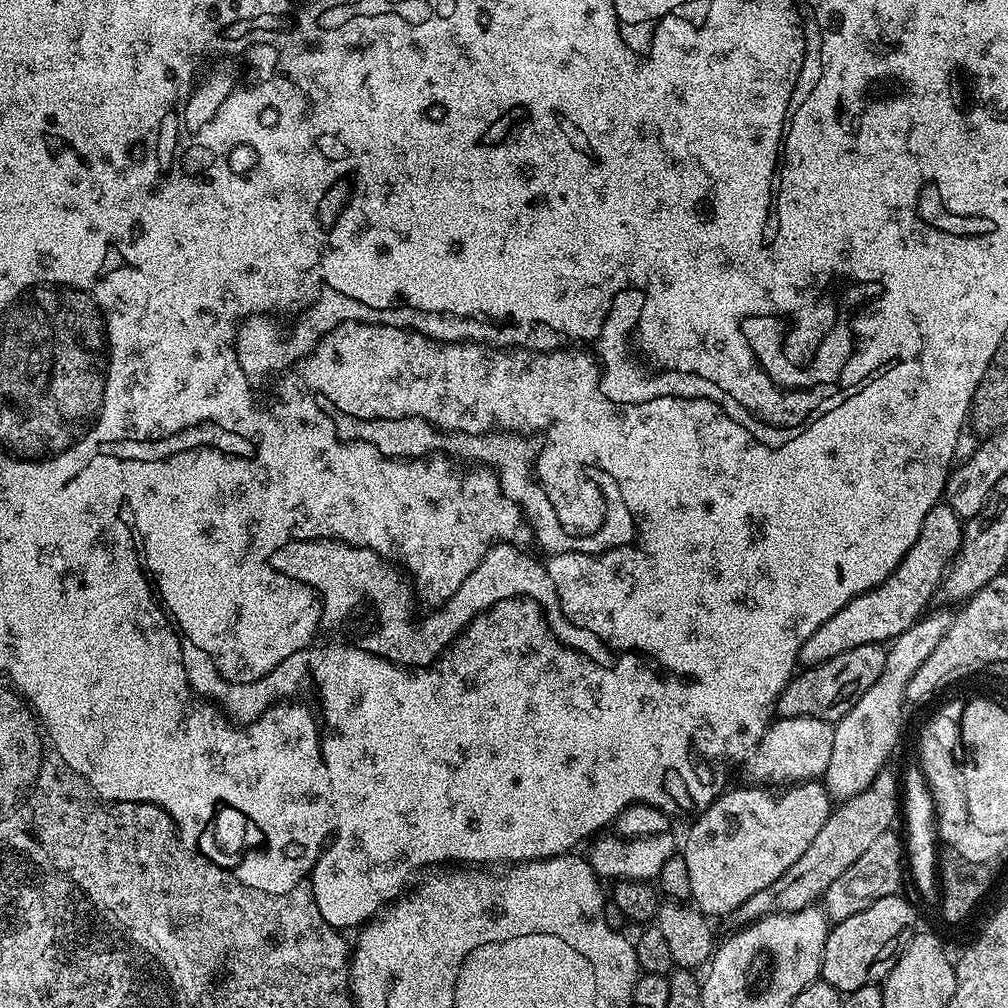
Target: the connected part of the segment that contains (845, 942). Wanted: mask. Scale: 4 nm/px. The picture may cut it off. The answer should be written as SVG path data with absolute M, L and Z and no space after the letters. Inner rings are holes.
M897 894L878 898L874 906L862 910L862 914L853 914L851 918L837 920L829 927L826 946L822 950L822 966L819 979L825 980L830 986L834 986L841 994L847 994L854 990L862 990L862 986L880 984L890 974L890 970L896 964L896 958L900 949L908 943L913 935L916 924L916 908L908 900L903 900L903 895Z

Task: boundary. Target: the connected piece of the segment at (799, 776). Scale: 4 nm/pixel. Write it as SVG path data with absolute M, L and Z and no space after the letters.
M780 718L769 724L764 732L764 737L758 742L756 749L749 754L746 761L749 781L760 786L772 786L768 784L780 784L776 786L791 786L805 780L814 780L823 777L826 766L830 766L830 754L834 751L834 727L827 720L818 718L790 718L789 720Z

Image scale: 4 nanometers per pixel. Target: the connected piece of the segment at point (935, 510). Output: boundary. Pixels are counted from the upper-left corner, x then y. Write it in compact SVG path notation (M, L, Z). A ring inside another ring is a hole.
M946 502L932 507L926 514L926 522L922 522L922 530L918 542L910 546L906 558L877 588L856 596L834 618L822 622L818 630L800 648L799 663L804 666L821 664L834 654L842 654L842 650L854 650L854 646L867 644L884 644L900 636L917 620L925 615L928 603L940 591L940 586L948 574L948 567L958 554L960 543L964 537L964 524L954 510Z

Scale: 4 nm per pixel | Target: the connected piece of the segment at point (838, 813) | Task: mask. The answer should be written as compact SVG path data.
M891 770L880 772L870 782L866 791L860 792L857 796L850 796L847 800L837 803L833 807L831 814L828 815L822 826L822 830L818 830L818 835L814 837L814 842L810 842L810 846L803 852L802 858L798 858L798 862L794 862L794 866L790 866L790 870L784 871L781 877L776 878L765 889L758 890L738 910L732 912L731 923L734 922L736 926L743 926L774 913L797 912L803 908L813 907L826 894L826 890L830 890L830 882L837 880L841 874L846 874L846 870L850 870L850 866L854 866L854 862L858 862L858 858L862 858L862 854L866 854L868 847L879 836L893 827L892 823L895 820L897 822L901 808L901 781L898 779L897 773L894 774Z

